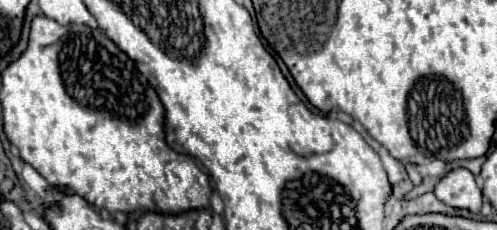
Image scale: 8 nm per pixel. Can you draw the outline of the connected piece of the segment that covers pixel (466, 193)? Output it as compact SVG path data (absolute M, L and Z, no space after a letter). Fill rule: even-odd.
M469 169L447 171L435 185L435 195L457 209L479 211L481 209L481 189L475 183L475 175Z

